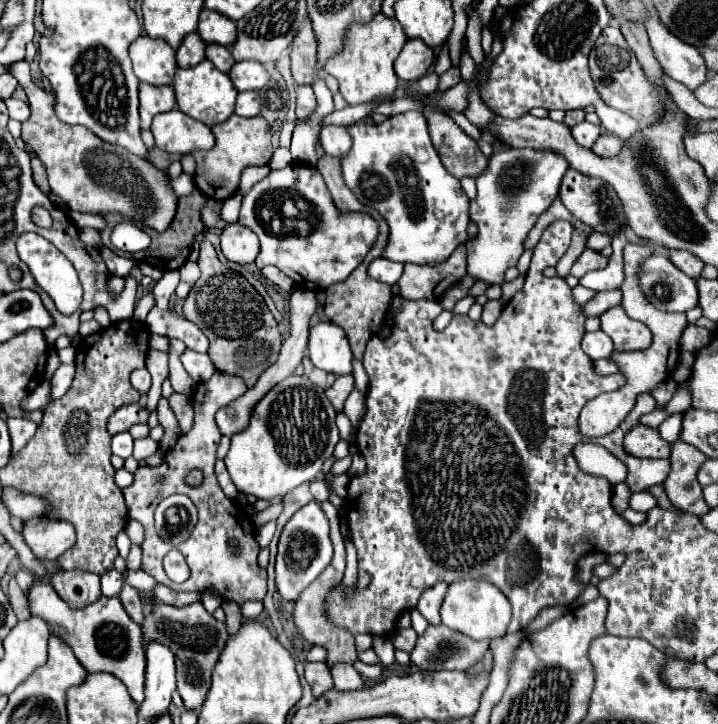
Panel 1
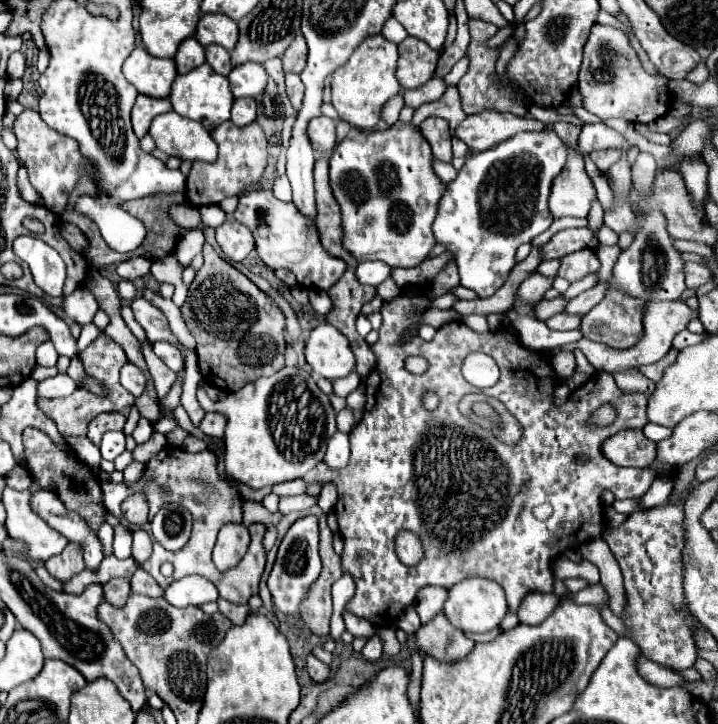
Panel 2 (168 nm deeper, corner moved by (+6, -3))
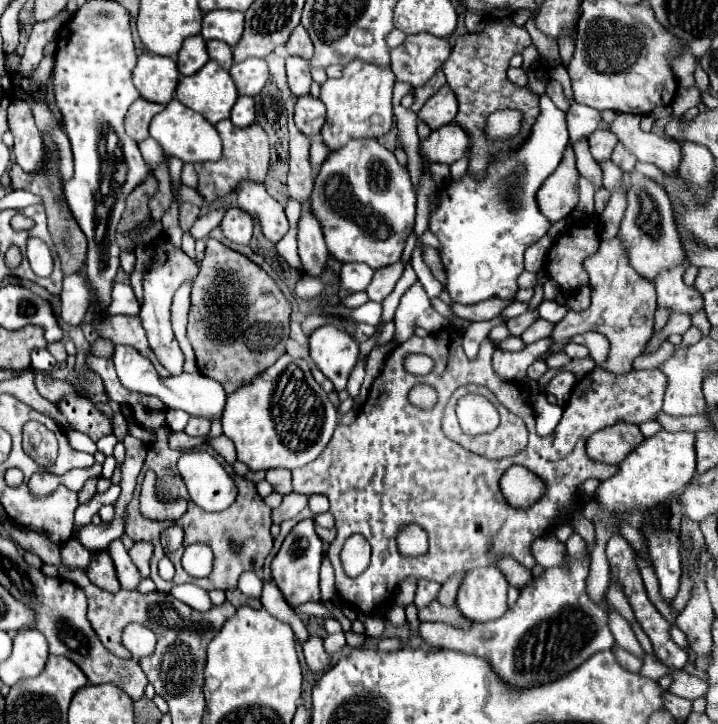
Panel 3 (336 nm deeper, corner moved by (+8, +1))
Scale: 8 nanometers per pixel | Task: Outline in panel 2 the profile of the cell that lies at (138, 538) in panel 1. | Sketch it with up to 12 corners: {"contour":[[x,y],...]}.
{"contour":[[144,530],[132,532],[132,558],[150,558],[152,540]]}

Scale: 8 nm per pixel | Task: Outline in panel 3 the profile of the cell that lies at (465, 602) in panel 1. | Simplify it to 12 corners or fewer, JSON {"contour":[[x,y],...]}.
{"contour":[[498,566],[474,568],[458,610],[474,622],[500,618],[508,582]]}

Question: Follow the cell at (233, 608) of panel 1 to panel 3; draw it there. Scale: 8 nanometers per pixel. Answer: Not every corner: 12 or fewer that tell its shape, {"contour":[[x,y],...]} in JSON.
{"contour":[[228,590],[226,600],[236,608],[258,608],[258,598],[248,598],[240,590]]}

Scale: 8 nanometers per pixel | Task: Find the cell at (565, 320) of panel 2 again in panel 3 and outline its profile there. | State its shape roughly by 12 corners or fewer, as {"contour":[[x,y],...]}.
{"contour":[[538,318],[520,338],[524,344],[550,336],[554,324]]}

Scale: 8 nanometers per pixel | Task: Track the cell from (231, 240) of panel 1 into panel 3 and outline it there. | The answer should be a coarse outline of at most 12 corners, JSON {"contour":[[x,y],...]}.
{"contour":[[228,208],[222,232],[236,244],[248,244],[254,220],[240,208]]}

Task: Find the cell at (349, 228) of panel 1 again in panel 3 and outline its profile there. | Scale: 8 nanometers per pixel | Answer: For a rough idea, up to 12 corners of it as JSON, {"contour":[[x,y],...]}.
{"contour":[[242,180],[236,206],[260,218],[264,236],[286,234],[284,208],[262,182]]}

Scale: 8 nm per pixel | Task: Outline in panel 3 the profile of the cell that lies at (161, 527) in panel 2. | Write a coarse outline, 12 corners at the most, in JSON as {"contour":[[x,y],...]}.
{"contour":[[176,524],[162,532],[168,552],[182,546],[182,530]]}

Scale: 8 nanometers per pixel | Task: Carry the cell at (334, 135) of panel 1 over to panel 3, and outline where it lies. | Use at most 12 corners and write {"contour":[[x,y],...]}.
{"contour":[[306,94],[296,100],[294,122],[306,136],[318,136],[326,108]]}

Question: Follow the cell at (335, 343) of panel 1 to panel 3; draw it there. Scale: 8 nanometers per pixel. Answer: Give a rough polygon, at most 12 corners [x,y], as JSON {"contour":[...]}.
{"contour":[[346,330],[312,332],[310,356],[344,390],[360,348]]}

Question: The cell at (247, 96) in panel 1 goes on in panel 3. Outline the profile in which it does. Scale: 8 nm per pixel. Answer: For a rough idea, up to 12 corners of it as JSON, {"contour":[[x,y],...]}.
{"contour":[[240,96],[230,120],[240,128],[254,122],[254,98]]}

